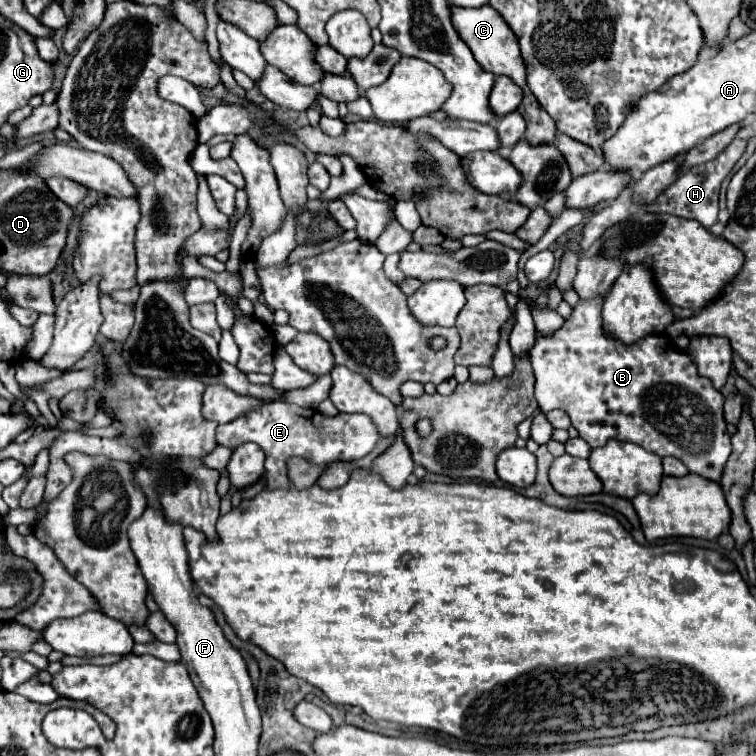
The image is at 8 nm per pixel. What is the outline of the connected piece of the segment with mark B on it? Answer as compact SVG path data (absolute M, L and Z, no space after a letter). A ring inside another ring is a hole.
M597 296L593 300L579 300L579 304L573 308L573 314L569 320L565 320L565 324L553 334L553 336L539 336L537 334L537 342L531 350L531 364L533 364L533 372L535 372L535 398L539 402L539 408L543 412L549 412L549 410L563 410L567 412L567 416L571 418L571 426L579 432L579 438L583 438L591 448L599 448L599 446L605 446L609 438L613 440L621 440L621 442L633 442L633 444L639 444L641 448L645 448L647 452L653 452L661 458L665 456L673 456L677 460L681 460L689 472L693 474L699 474L707 480L715 480L719 482L721 476L723 476L723 468L725 468L725 462L731 454L731 438L727 434L727 422L723 418L723 396L719 390L713 388L711 380L707 378L701 378L695 370L695 364L691 362L691 358L685 354L685 352L679 352L673 348L671 340L663 334L659 336L647 336L643 340L639 340L637 344L633 346L625 346L625 344L619 344L607 336L603 336L603 322L601 322L601 304L603 304L603 296Z

